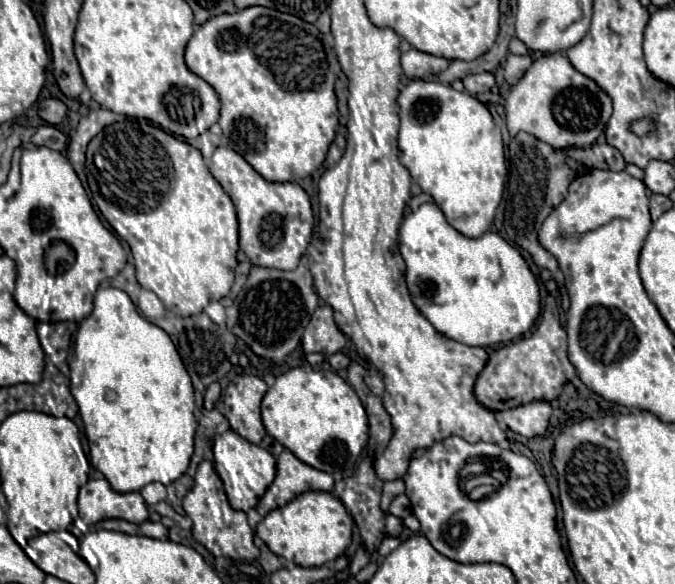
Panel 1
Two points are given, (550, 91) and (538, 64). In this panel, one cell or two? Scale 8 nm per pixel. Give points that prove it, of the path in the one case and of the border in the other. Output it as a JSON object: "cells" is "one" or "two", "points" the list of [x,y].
{"cells":"one","points":[[542,88]]}

